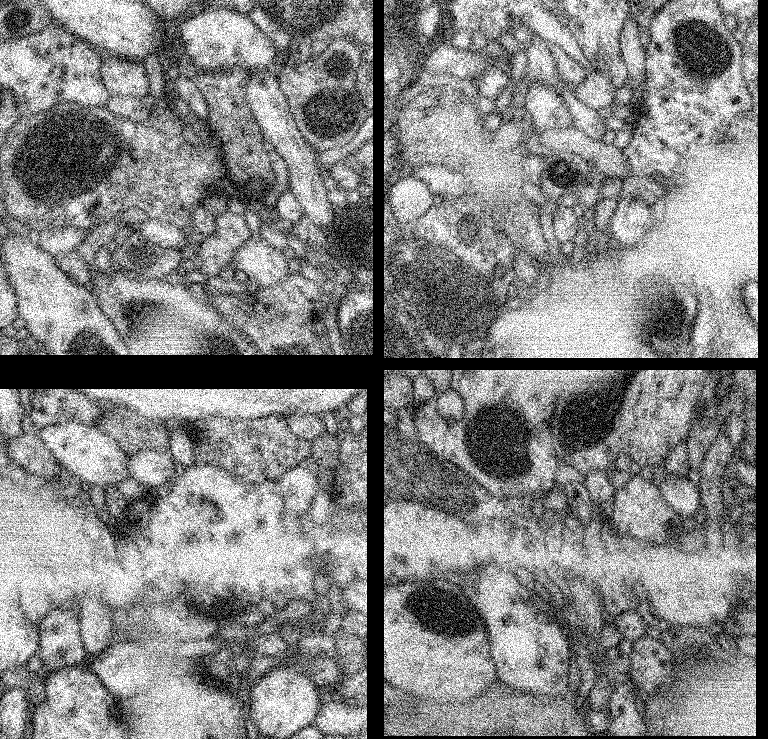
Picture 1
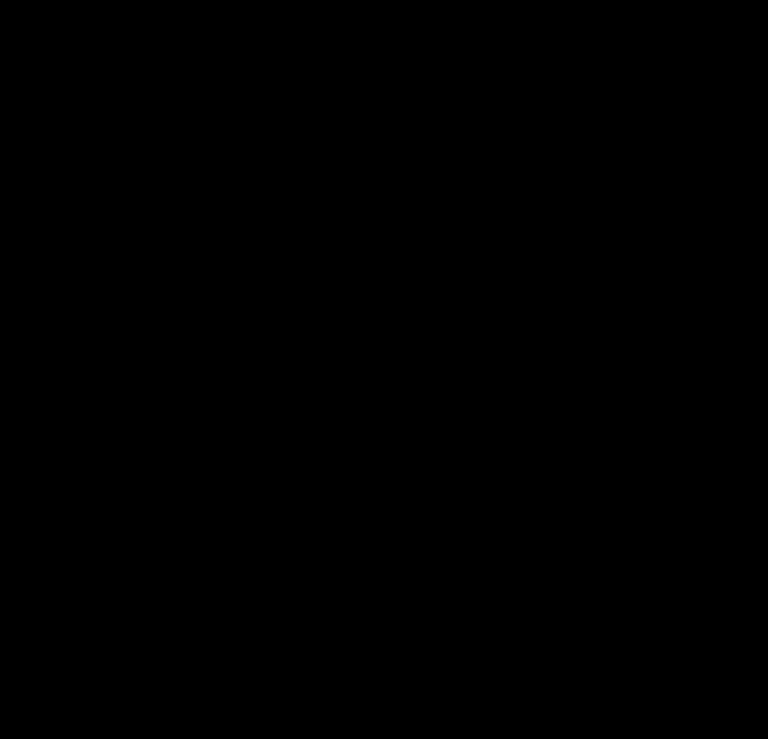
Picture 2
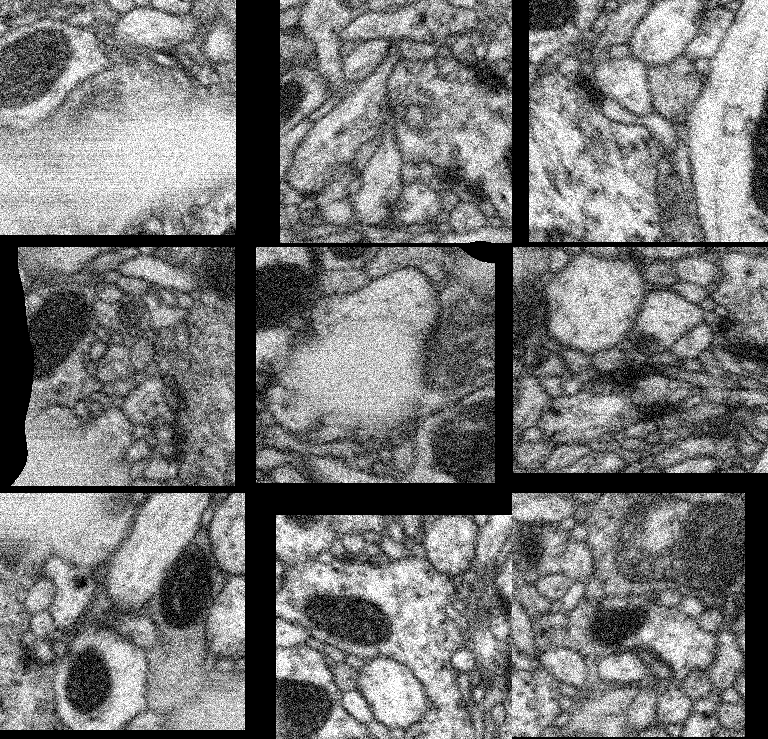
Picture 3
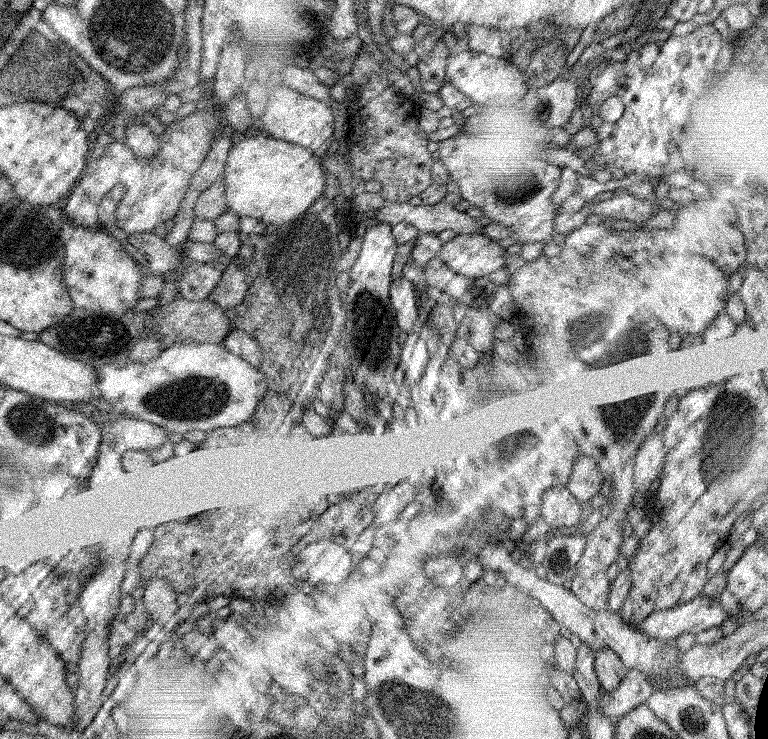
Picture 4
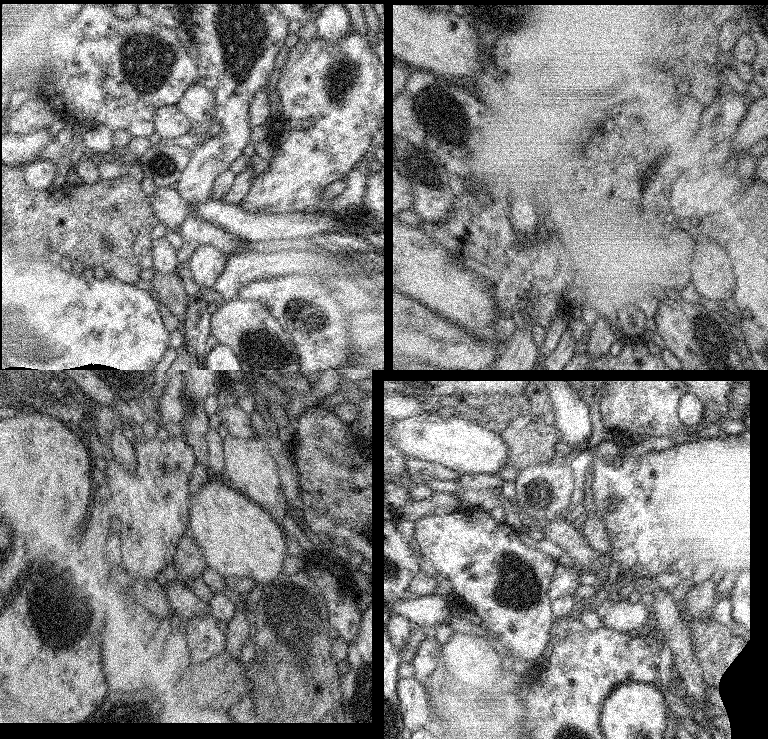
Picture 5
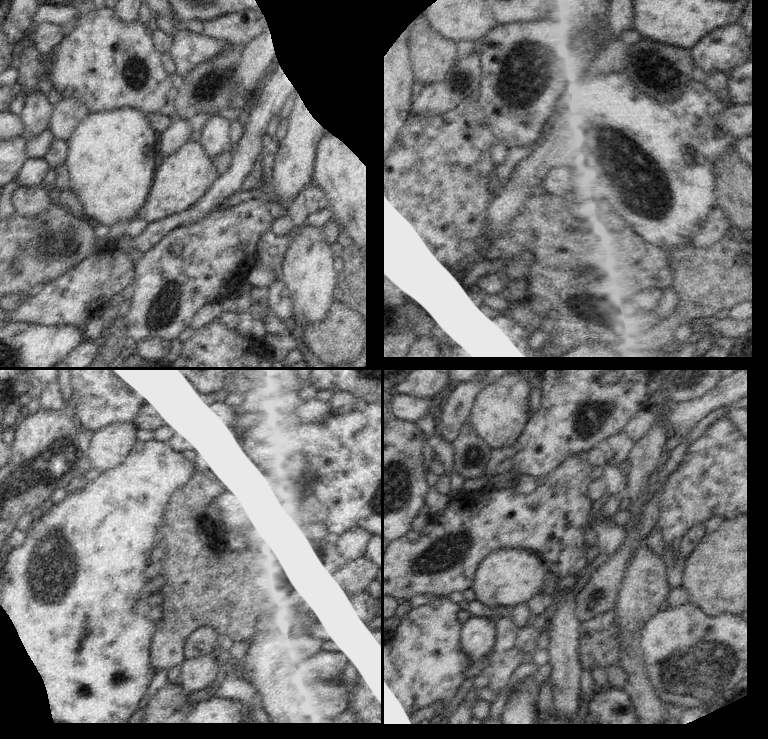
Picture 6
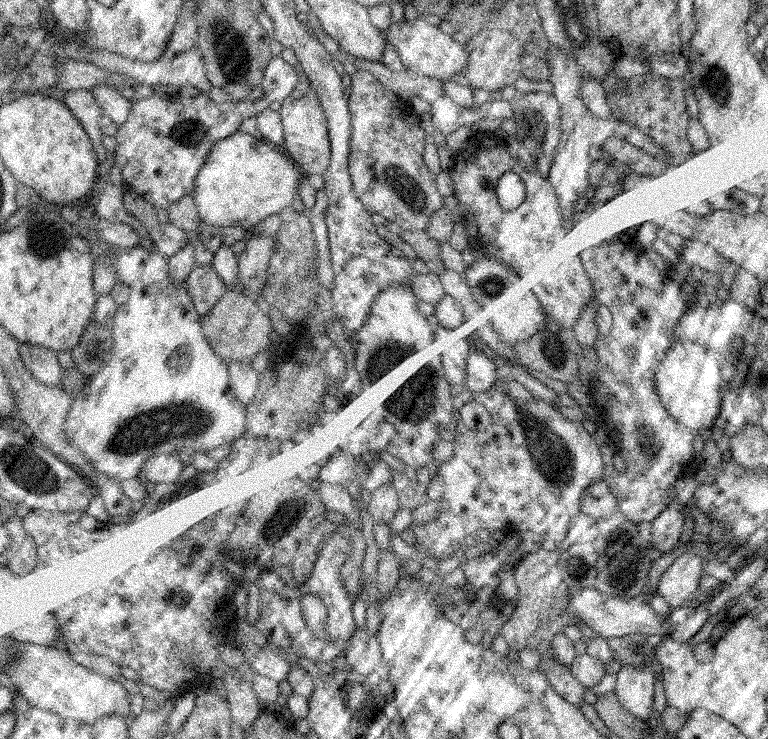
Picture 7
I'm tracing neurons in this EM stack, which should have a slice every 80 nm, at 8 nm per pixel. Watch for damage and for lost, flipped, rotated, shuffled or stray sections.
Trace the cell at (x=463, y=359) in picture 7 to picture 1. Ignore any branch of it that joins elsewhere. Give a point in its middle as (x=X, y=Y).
(x=13, y=714)

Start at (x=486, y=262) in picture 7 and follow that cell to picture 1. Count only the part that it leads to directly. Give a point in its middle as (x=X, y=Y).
(x=127, y=667)

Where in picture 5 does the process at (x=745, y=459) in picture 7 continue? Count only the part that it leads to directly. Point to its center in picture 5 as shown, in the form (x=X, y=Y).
(x=333, y=22)

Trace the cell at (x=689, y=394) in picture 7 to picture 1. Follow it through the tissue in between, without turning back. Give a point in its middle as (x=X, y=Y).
(x=282, y=700)

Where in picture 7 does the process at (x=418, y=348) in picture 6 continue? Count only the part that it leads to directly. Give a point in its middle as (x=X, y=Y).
(x=264, y=662)

